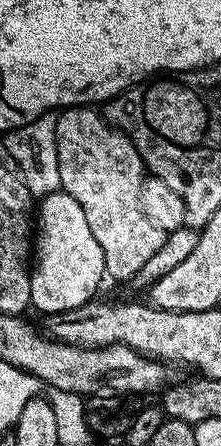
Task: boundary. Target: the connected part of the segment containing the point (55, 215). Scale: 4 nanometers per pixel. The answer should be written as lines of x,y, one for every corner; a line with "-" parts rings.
58,191
40,198
39,212
35,217
35,260
31,265
29,278
31,279
30,306
38,309
41,315
50,313
66,313
72,309
78,309
81,305
88,305
90,301
98,296
97,288
101,285
101,277
106,276
105,264
103,263
103,247
91,235
91,227
87,218
83,216
83,207
71,199
63,191

